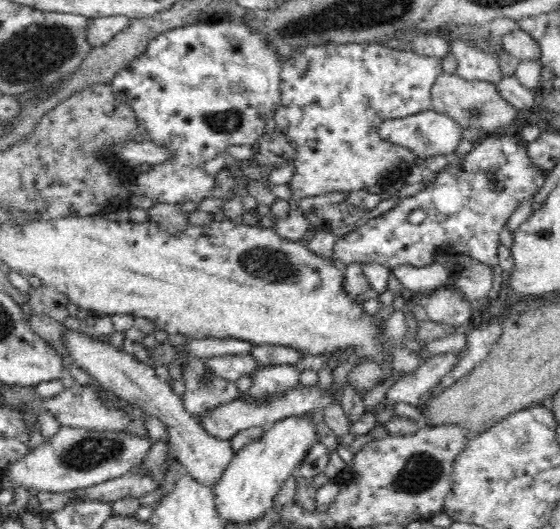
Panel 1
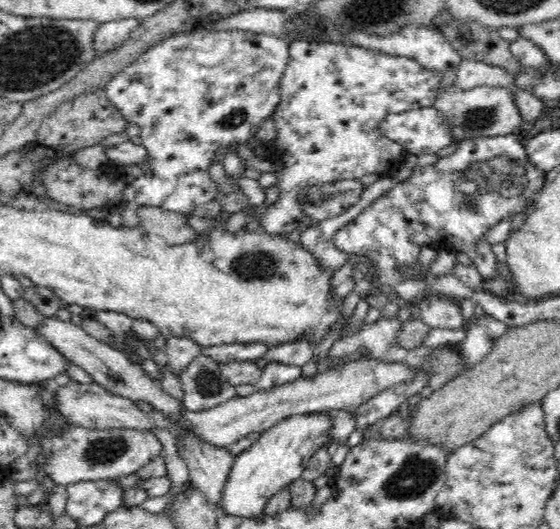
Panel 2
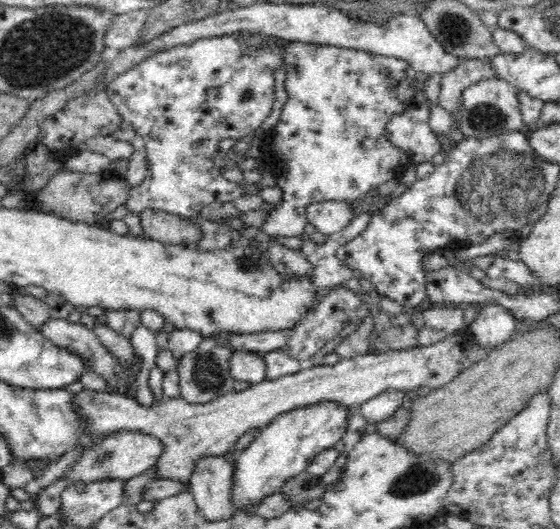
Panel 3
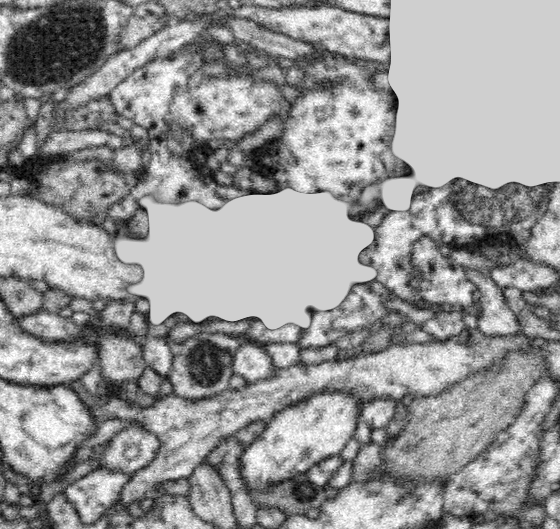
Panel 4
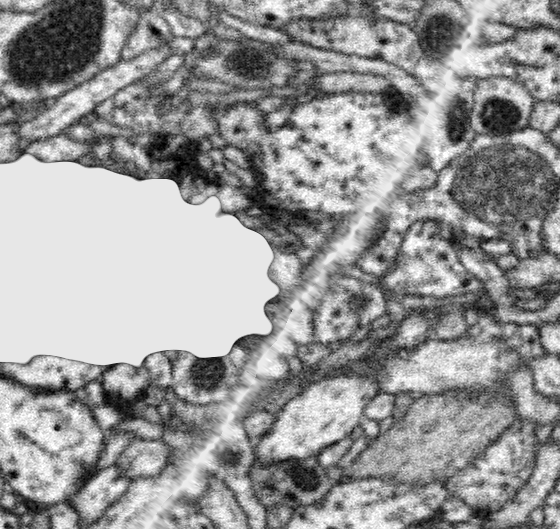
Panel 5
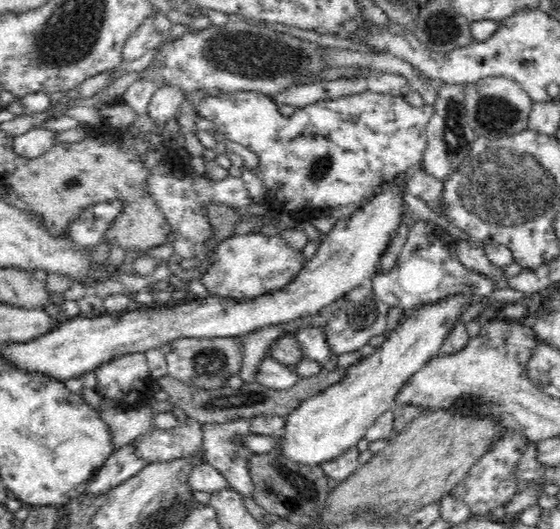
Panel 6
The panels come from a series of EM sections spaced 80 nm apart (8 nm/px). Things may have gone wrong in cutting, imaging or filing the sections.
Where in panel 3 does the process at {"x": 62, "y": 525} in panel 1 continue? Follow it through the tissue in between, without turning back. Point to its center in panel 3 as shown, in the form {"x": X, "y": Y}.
{"x": 83, "y": 504}

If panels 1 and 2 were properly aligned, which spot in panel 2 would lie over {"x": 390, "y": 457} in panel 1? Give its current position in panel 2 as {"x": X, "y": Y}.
{"x": 384, "y": 459}

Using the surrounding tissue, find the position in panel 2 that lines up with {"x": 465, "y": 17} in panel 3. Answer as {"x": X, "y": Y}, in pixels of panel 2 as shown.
{"x": 477, "y": 25}

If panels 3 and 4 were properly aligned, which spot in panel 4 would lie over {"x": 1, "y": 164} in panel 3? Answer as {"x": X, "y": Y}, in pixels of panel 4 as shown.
{"x": 6, "y": 155}

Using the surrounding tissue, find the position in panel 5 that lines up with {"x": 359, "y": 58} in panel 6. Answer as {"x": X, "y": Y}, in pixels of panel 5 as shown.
{"x": 357, "y": 63}

